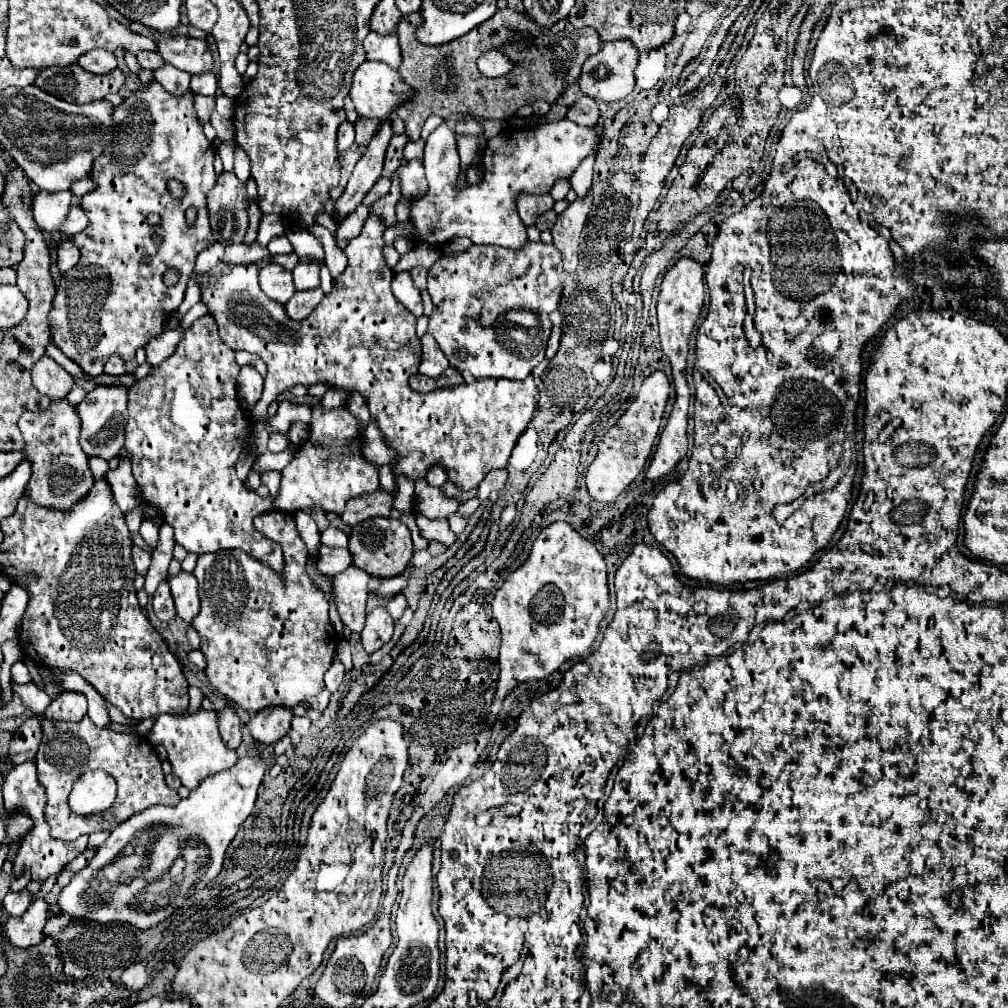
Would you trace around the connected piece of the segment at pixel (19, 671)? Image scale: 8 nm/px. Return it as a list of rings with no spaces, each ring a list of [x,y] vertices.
[[[18,660],[16,664],[12,664],[12,680],[14,680],[16,684],[26,684],[26,682],[32,680],[30,674],[28,674],[26,664],[24,664],[22,660]]]

